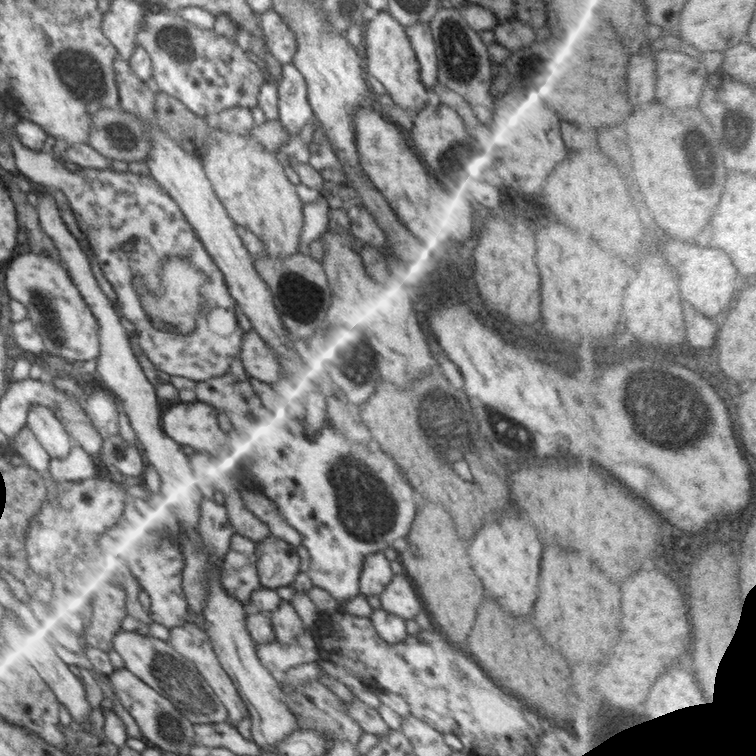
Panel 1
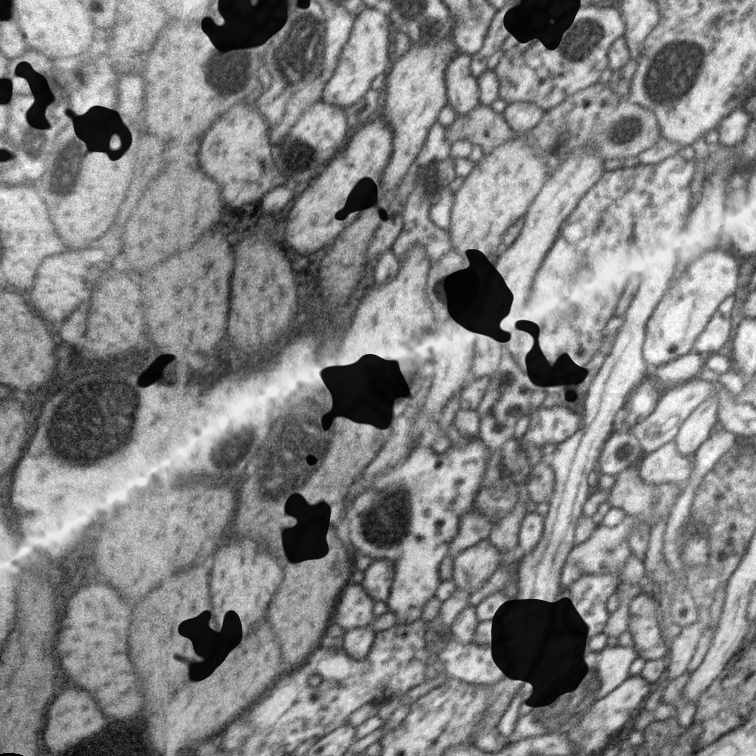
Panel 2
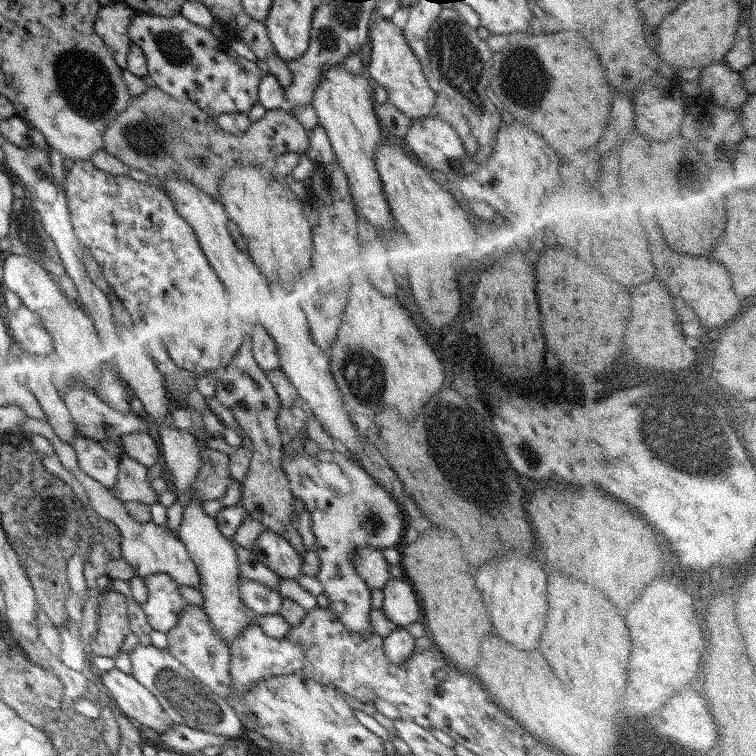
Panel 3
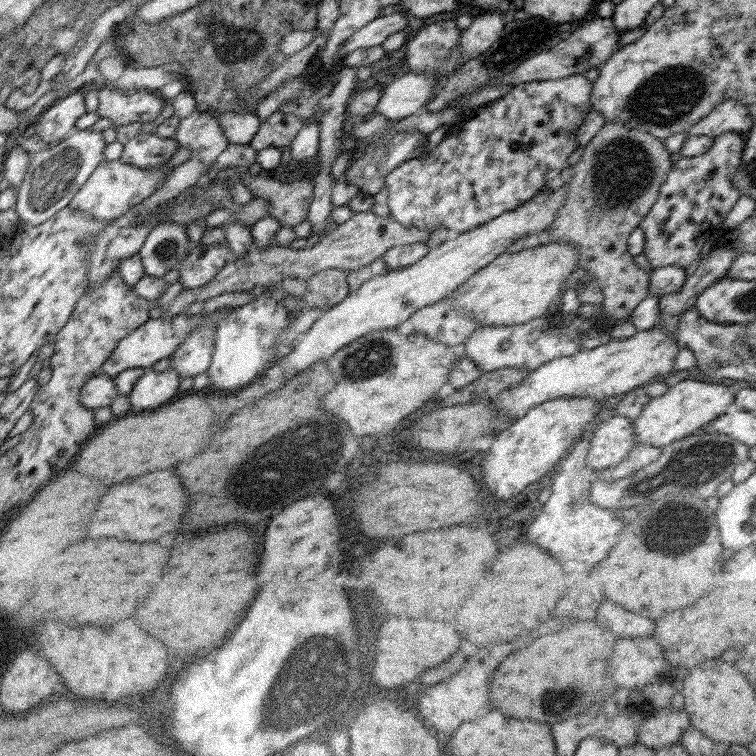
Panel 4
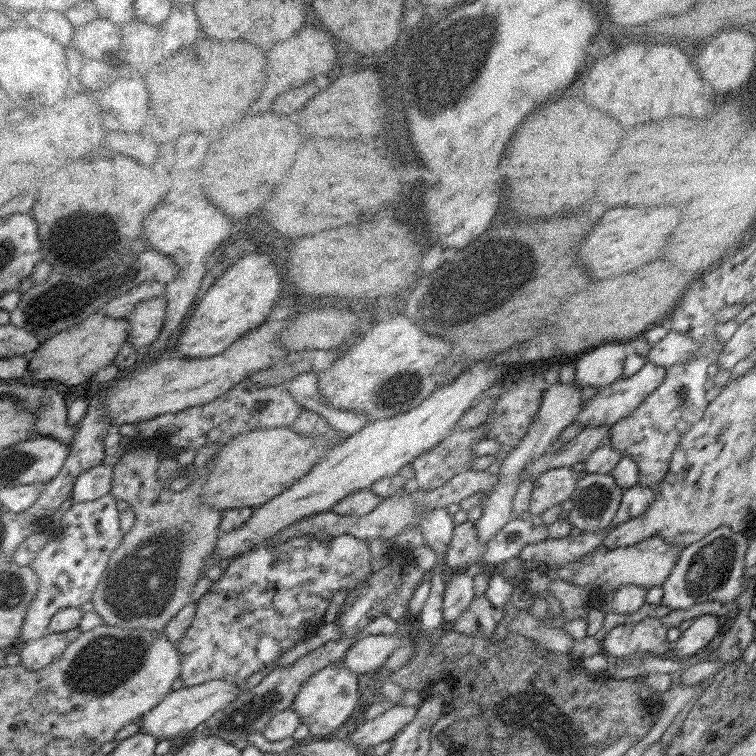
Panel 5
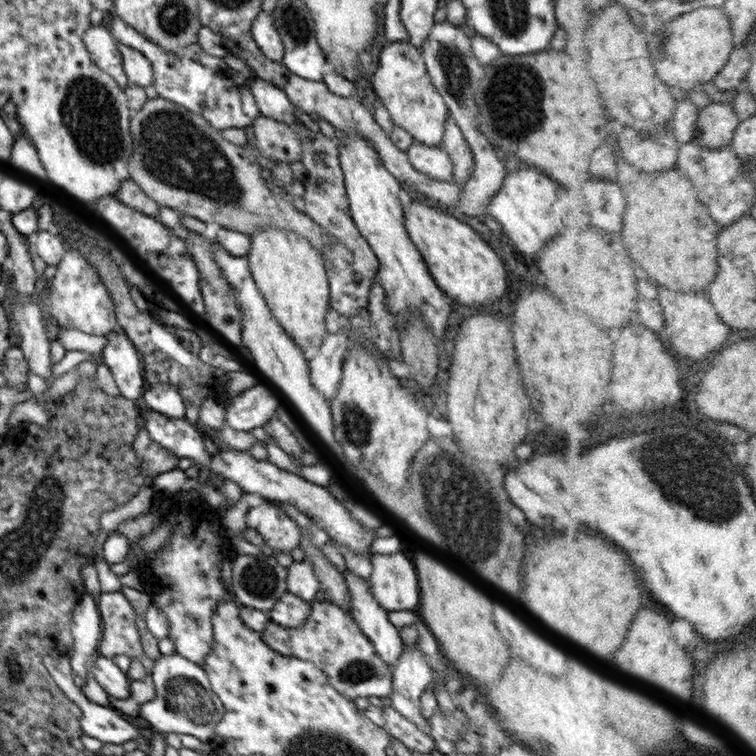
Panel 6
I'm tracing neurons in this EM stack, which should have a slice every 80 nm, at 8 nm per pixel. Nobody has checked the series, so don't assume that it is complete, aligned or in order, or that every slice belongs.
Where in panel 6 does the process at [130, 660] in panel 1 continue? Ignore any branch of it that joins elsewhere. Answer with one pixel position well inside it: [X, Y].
[184, 703]

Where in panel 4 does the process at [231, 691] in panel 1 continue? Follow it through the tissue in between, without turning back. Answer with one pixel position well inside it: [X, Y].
[113, 188]

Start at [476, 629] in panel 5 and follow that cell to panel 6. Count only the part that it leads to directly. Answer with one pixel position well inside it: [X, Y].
[156, 461]

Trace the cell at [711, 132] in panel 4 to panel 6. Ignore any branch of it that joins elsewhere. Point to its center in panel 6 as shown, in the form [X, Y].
[101, 44]

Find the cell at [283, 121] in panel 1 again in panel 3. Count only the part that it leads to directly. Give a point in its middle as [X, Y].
[340, 28]

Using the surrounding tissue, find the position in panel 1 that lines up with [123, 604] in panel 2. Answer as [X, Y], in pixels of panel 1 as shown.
[629, 595]

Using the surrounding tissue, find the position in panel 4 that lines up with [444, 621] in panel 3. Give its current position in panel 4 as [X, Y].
[133, 436]

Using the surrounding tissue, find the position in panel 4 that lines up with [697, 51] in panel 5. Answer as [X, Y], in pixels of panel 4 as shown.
[50, 696]

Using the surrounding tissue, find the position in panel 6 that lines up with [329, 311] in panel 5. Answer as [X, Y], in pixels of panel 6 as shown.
[436, 343]

